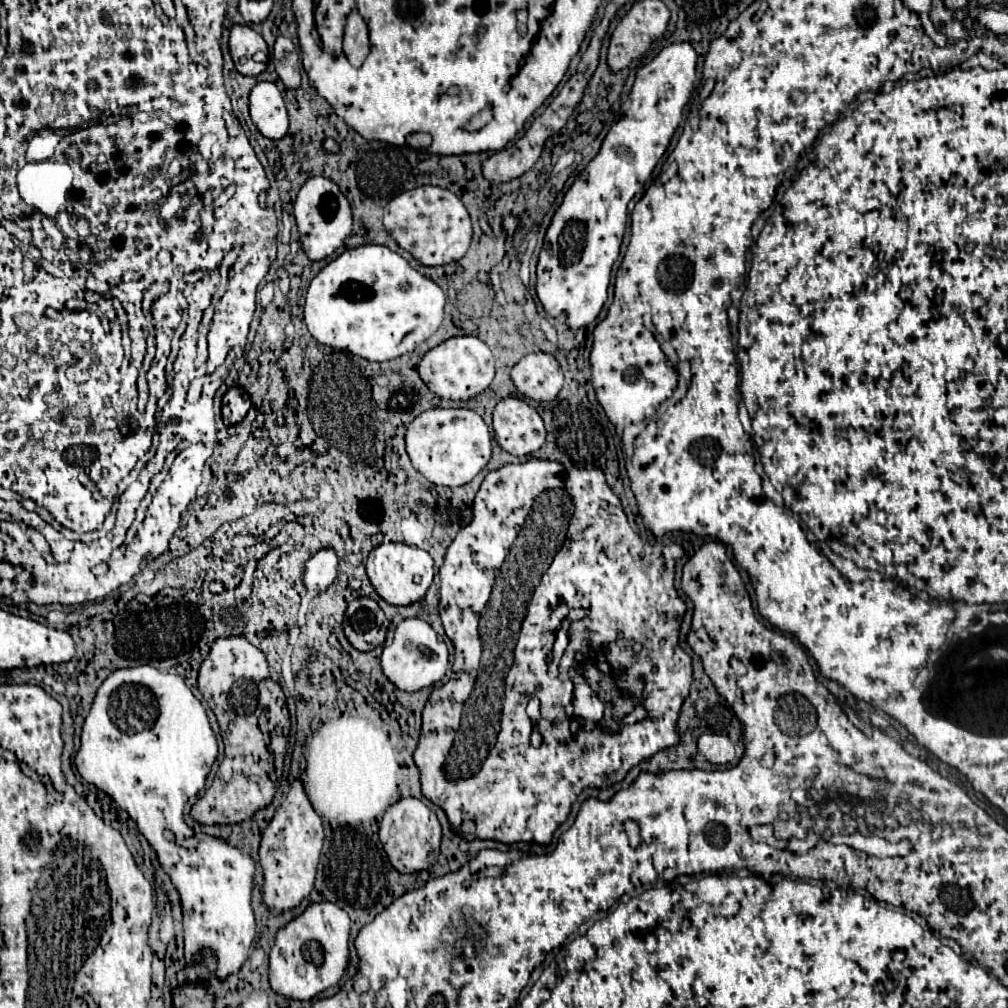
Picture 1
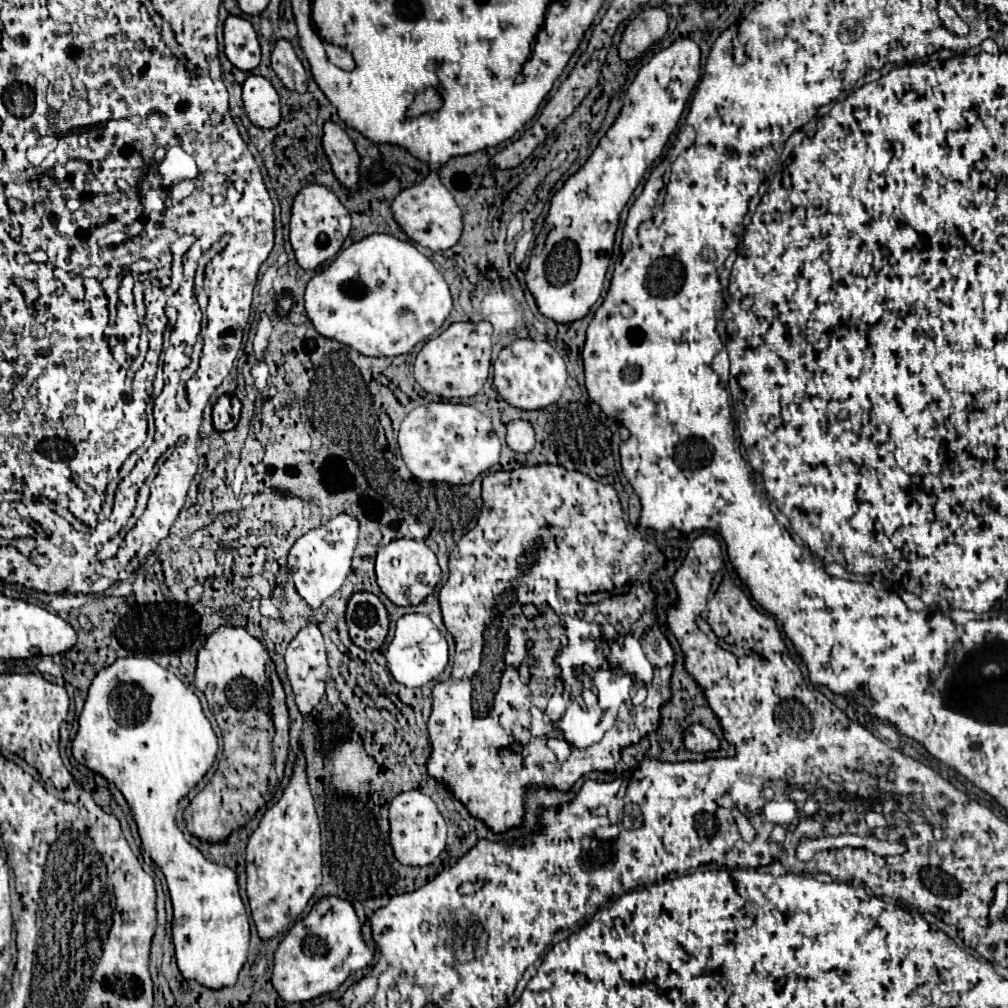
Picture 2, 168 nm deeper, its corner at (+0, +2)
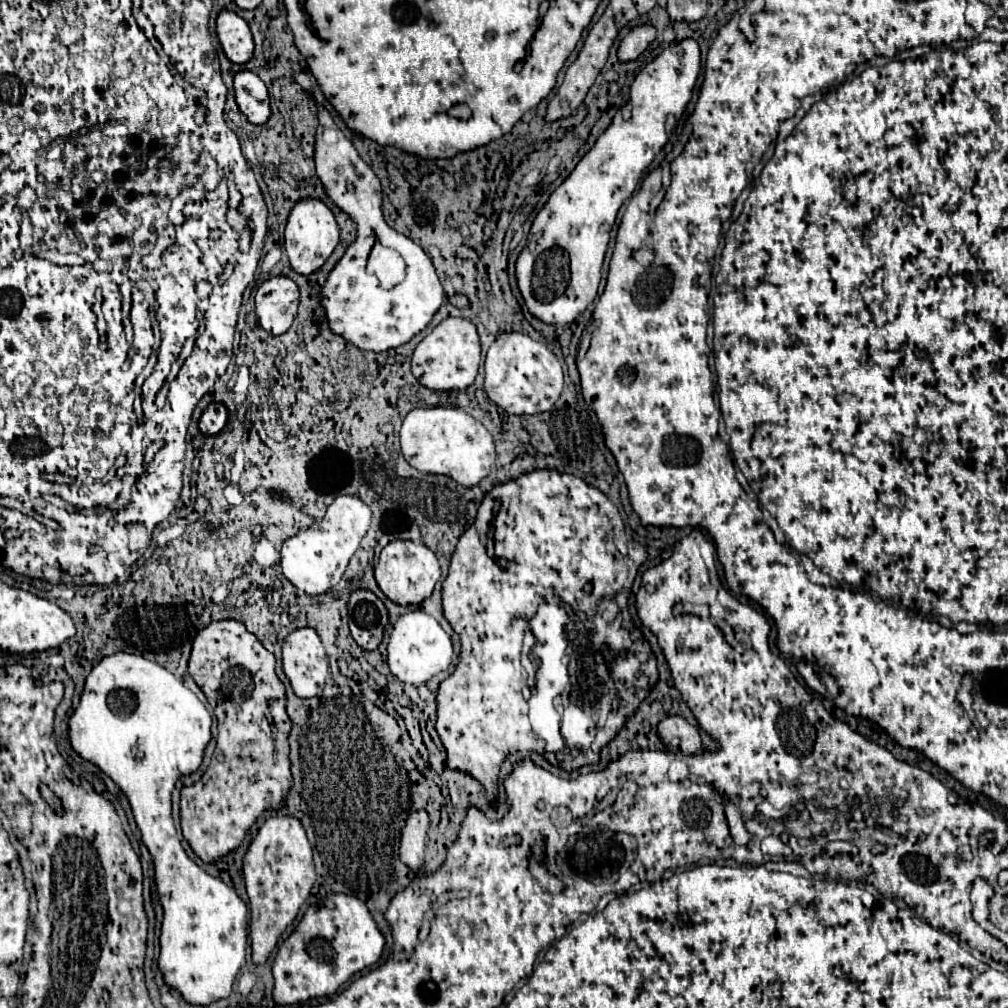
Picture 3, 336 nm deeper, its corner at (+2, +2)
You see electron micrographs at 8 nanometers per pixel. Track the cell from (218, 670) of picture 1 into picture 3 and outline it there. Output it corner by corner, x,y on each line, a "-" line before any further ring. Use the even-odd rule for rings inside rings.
234,619
210,623
202,629
192,645
192,655
188,661
188,671
196,685
204,691
208,703
218,719
218,747
204,775
208,787
184,787
180,799
180,819
184,839
190,843
192,851
204,861
212,863
224,857
228,851
236,849
246,831
254,825
256,817
264,809
276,809
290,789
290,761
288,761
288,731
292,727
286,717
286,691
274,671
274,655
264,649
264,645
246,631
246,627

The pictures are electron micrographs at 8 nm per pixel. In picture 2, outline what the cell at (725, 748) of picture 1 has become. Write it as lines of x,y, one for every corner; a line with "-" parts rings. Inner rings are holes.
690,725
688,729
684,729
684,747
694,753
706,753
720,749
720,741
710,729
702,725

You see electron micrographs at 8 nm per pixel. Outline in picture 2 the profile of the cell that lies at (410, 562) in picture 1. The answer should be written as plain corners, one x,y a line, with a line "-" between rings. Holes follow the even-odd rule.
396,539
378,551
376,579
378,579
382,593
394,605
418,605
434,591
434,587
440,581
440,575
442,575
442,571
440,571
440,565
438,565
434,551
420,541

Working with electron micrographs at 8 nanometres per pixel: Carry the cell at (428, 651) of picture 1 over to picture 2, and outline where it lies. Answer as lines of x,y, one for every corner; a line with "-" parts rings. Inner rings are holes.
420,613
404,615
396,621
396,633
392,643
386,649
386,661
388,669
394,675
394,679
406,687
422,687
436,679
446,663
448,663
448,643
444,633
438,631
438,627

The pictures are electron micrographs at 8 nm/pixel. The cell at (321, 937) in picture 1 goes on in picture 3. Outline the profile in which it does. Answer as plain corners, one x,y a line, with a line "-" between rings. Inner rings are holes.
330,895
318,905
310,905
294,933
278,947
272,963
274,1001
294,1005
312,997
334,995
354,973
374,965
384,949
384,937
378,931
366,905
356,897

